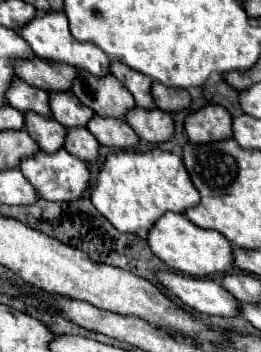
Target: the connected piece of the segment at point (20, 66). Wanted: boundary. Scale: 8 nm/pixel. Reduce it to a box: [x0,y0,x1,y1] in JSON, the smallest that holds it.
[17,58,77,92]

